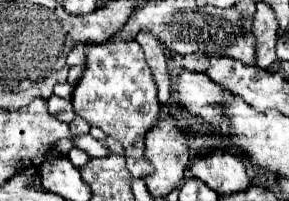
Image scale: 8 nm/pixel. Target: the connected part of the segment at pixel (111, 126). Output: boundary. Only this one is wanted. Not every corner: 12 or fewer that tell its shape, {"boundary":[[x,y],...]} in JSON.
{"boundary":[[129,34],[87,46],[73,108],[151,172],[157,86]]}

